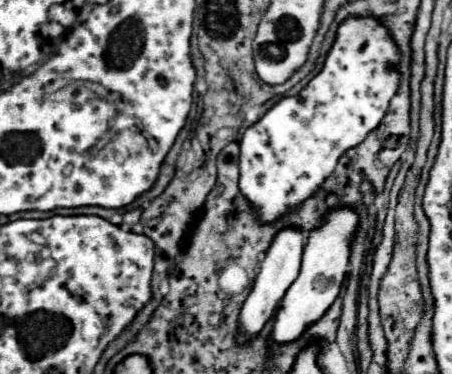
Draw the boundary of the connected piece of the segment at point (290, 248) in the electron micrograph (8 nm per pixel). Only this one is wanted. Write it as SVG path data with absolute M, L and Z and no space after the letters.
M287 226L283 230L279 230L273 236L271 246L265 252L265 258L259 264L257 270L257 278L253 284L251 294L247 296L243 310L239 314L239 324L241 324L241 336L239 342L249 342L249 338L253 338L263 324L271 318L271 314L275 312L275 308L279 306L281 298L285 296L287 288L293 284L293 280L299 274L299 266L301 266L301 254L303 254L303 246L305 246L305 230L295 228L295 226Z

